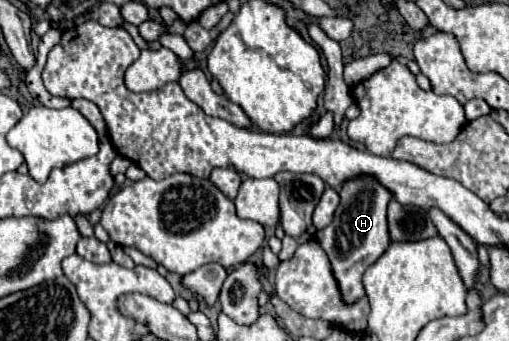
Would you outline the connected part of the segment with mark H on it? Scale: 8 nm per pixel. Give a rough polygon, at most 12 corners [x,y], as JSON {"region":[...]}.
{"region":[[371,176],[341,186],[317,232],[345,304],[387,250],[387,204]]}

